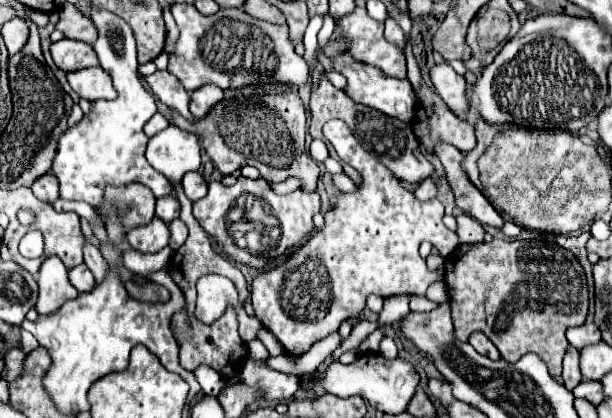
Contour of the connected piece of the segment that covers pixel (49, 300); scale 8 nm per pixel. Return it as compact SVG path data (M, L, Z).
M49 257L37 275L39 283L39 299L37 299L37 313L49 315L55 313L65 301L75 299L79 293L67 279L67 269L59 261L59 257Z

